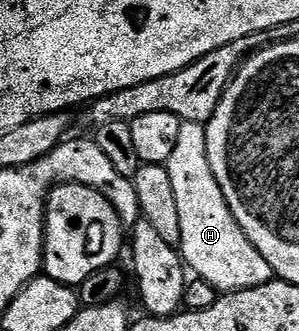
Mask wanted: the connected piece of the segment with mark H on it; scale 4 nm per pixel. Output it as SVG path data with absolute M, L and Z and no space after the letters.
M181 123L178 133L178 145L174 145L174 153L170 153L167 164L170 173L170 185L174 185L174 198L178 200L178 221L182 224L182 241L179 252L186 264L187 270L193 276L205 279L212 287L217 287L217 292L227 293L254 289L258 285L272 282L272 266L258 253L256 246L246 237L242 225L230 213L230 205L226 205L226 197L210 169L208 150L206 149L206 127L202 123Z

